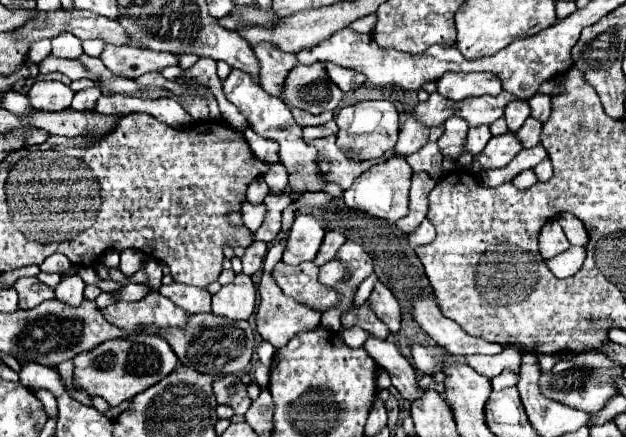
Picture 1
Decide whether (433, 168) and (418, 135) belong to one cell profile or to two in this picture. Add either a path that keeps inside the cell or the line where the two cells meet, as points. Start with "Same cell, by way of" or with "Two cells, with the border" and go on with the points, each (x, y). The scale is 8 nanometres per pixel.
Two cells, with the border (406, 157), (418, 152), (430, 141), (437, 141)

